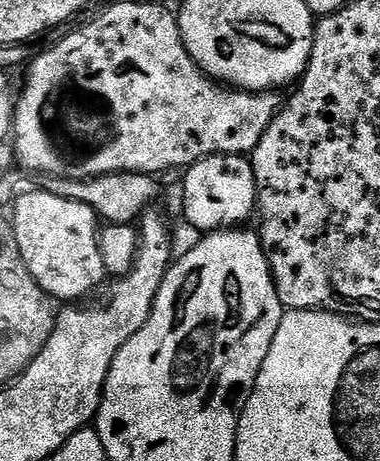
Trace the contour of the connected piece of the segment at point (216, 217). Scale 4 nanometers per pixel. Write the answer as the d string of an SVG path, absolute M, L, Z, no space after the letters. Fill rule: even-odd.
M216 154L188 167L185 174L185 218L200 232L240 227L257 210L252 161L240 154Z

